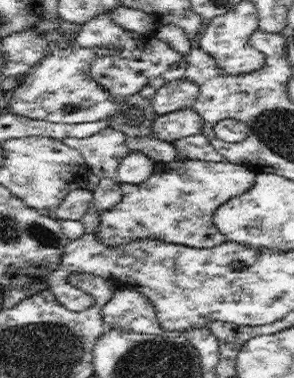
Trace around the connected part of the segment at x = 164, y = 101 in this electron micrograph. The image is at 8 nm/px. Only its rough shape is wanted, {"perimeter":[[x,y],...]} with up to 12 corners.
{"perimeter":[[183,76],[150,100],[156,114],[191,108],[198,84]]}

